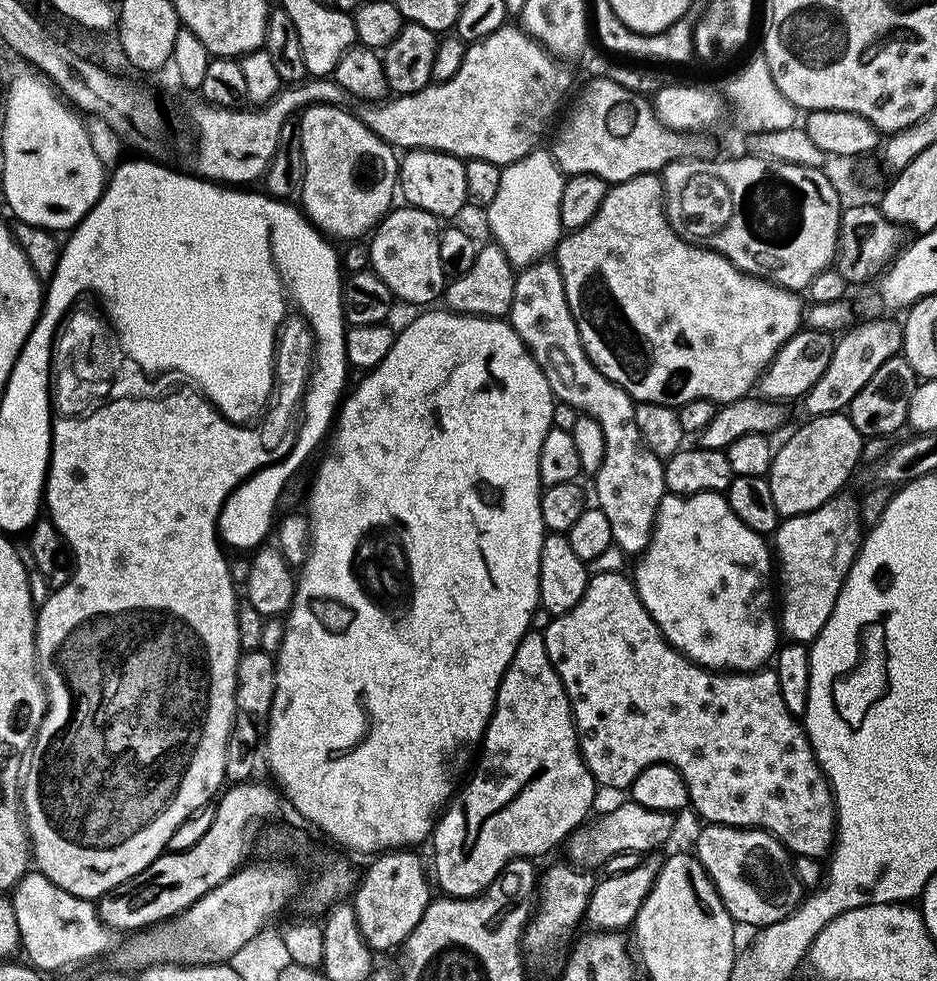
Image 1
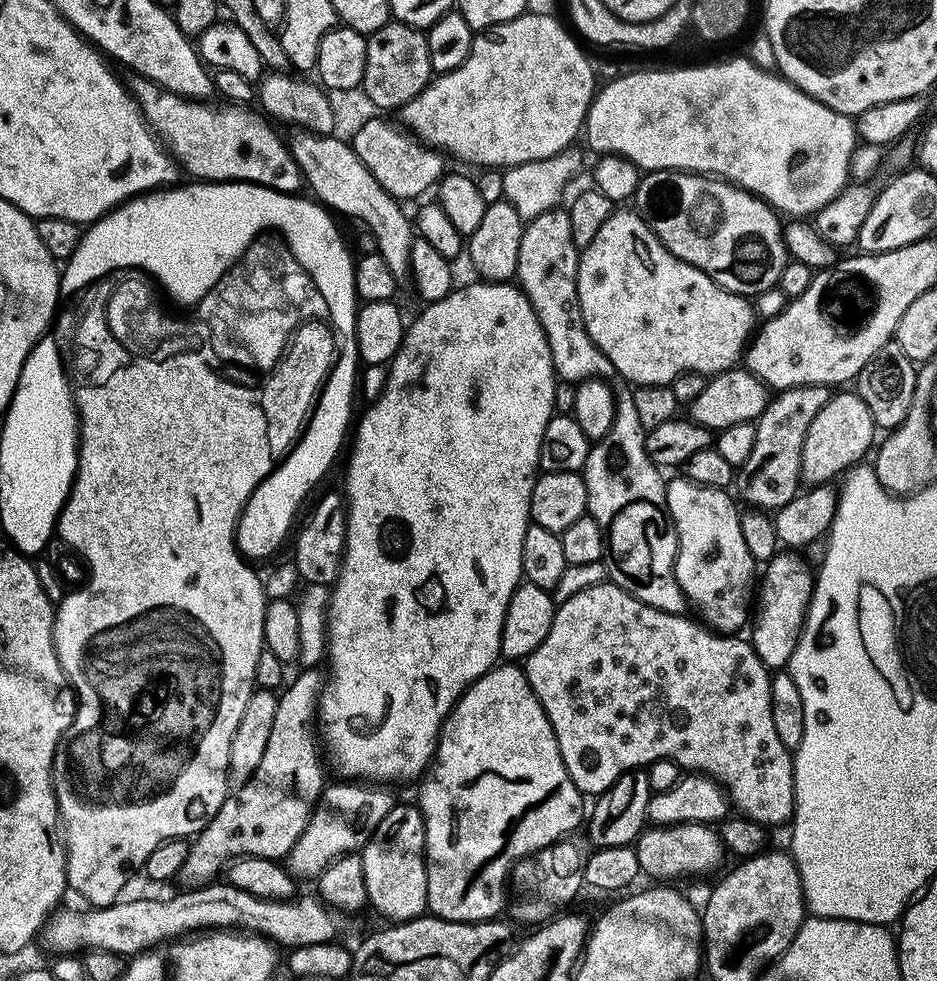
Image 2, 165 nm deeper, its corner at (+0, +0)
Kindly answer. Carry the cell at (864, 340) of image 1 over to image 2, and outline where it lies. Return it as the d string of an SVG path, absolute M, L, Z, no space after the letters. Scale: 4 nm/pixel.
M803 384L797 388L786 388L777 391L769 399L768 405L754 421L756 433L754 434L754 450L750 450L750 458L738 468L738 488L740 484L739 499L745 500L745 505L761 510L775 510L786 506L801 491L800 467L802 466L802 442L806 442L806 430L810 430L810 422L814 422L814 414L826 406L829 389L822 384Z

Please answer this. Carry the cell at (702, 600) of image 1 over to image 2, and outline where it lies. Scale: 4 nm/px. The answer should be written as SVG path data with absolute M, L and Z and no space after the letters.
M687 478L679 479L669 479L666 487L668 514L676 523L676 577L680 588L689 605L700 607L707 627L721 634L739 633L739 628L750 620L750 609L758 588L758 562L750 550L746 550L737 501L732 501L725 489L702 486Z

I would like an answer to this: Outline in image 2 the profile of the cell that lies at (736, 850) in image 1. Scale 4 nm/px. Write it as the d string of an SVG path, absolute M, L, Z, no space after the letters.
M674 824L671 826L648 826L645 827L643 832L635 839L634 847L638 854L638 866L640 867L641 873L645 877L647 876L700 876L703 872L708 872L711 868L716 868L720 864L720 859L726 856L726 845L723 840L720 839L719 831L715 827L707 824Z

